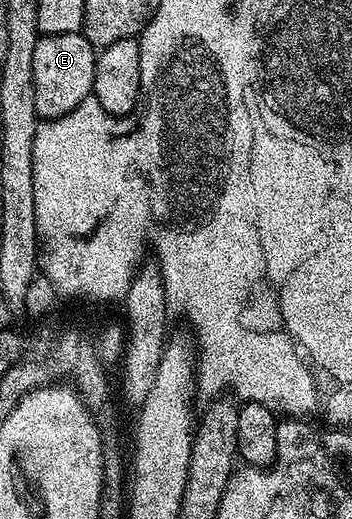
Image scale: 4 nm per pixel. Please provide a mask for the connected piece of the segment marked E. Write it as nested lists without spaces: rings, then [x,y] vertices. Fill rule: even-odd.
[[[81,32],[42,35],[35,46],[35,110],[38,117],[53,120],[90,99],[95,82],[97,52]]]

